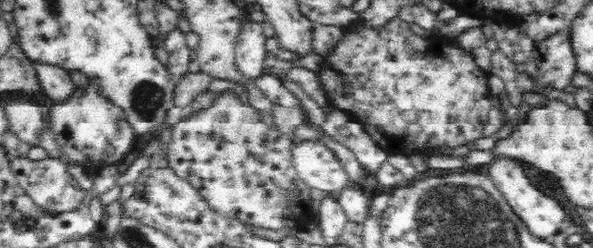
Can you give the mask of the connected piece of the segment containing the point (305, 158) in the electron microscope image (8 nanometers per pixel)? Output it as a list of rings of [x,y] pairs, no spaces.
[[[301,140],[292,147],[293,165],[308,187],[340,191],[350,185],[349,177],[334,151],[318,141]]]

